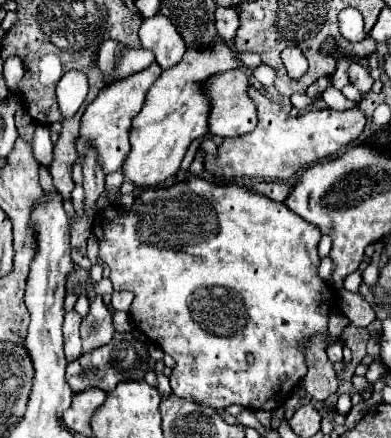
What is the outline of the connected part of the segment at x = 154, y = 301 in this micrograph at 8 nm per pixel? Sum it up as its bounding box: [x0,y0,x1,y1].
[92,178,332,410]

